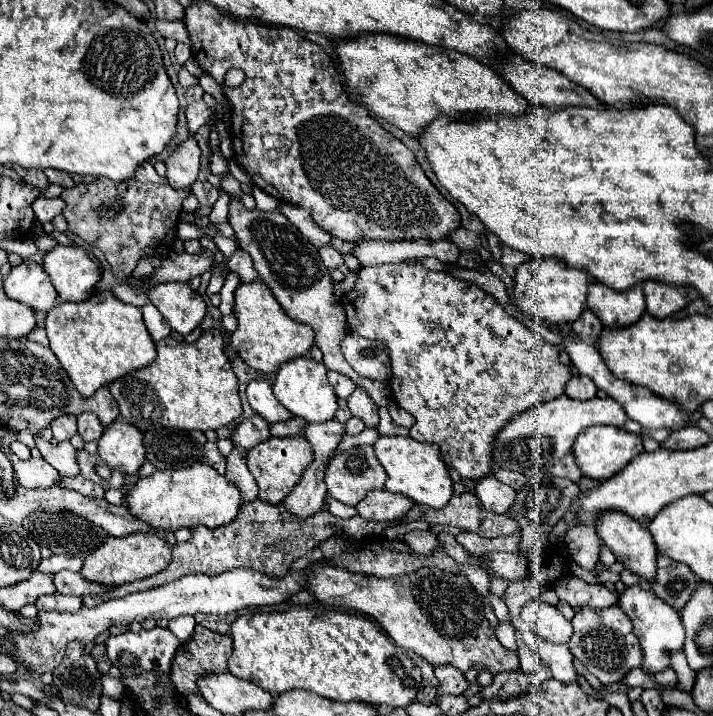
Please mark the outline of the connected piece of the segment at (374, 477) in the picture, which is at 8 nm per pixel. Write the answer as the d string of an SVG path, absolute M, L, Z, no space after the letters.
M357 445L341 451L325 469L327 493L345 505L357 505L367 491L383 489L385 481L385 469L381 469L373 445Z

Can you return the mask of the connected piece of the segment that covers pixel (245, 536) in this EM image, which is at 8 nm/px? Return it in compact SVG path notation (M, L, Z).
M255 499L253 503L245 503L241 513L237 515L237 519L225 527L191 529L191 533L193 533L191 539L187 543L177 543L173 547L173 551L171 551L173 559L171 559L169 567L165 567L161 573L151 575L141 581L135 581L135 583L125 583L125 585L113 587L111 591L107 591L103 595L83 597L83 605L89 608L95 607L107 599L117 599L117 597L125 597L135 591L139 593L145 589L161 587L161 585L175 581L175 579L189 575L189 573L203 573L203 575L215 577L215 575L221 575L229 569L253 569L253 571L261 571L271 577L285 577L285 573L289 573L295 559L299 559L305 553L309 553L311 549L319 547L329 537L347 535L347 537L365 541L369 537L377 537L381 533L379 529L381 529L381 523L365 521L359 515L349 517L349 519L337 519L331 513L327 513L325 509L321 509L321 511L317 511L317 515L303 519L303 517L293 517L293 513L289 513L283 503L269 505L265 501Z

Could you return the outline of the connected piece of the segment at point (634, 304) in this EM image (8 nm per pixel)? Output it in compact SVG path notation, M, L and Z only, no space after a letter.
M591 281L587 309L597 313L605 327L629 327L645 313L645 293L641 285L633 285L627 291L613 291L599 281Z

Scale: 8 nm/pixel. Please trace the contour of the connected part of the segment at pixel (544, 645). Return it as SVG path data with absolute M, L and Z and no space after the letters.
M525 637L523 645L533 649L549 665L553 679L557 679L561 683L577 683L573 657L571 657L567 645L553 645L539 637Z

